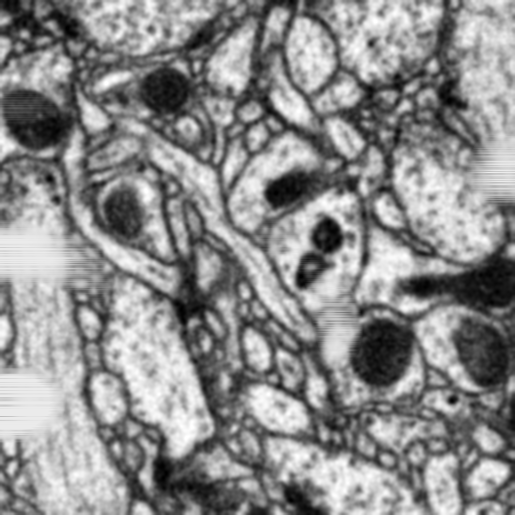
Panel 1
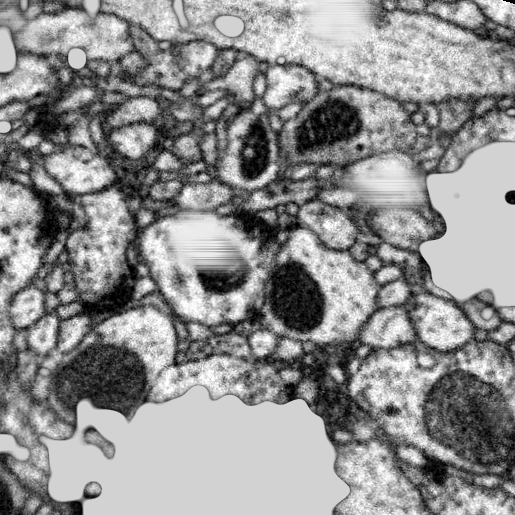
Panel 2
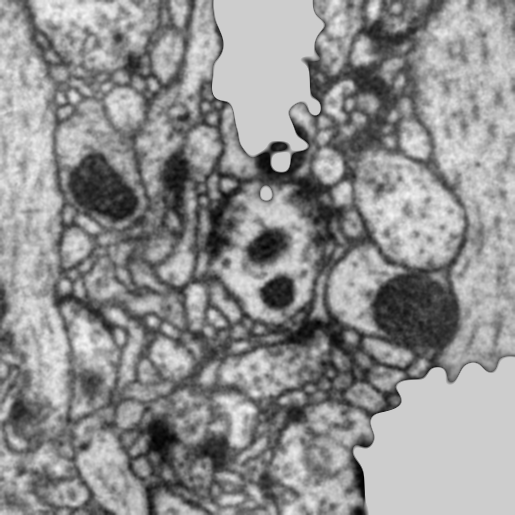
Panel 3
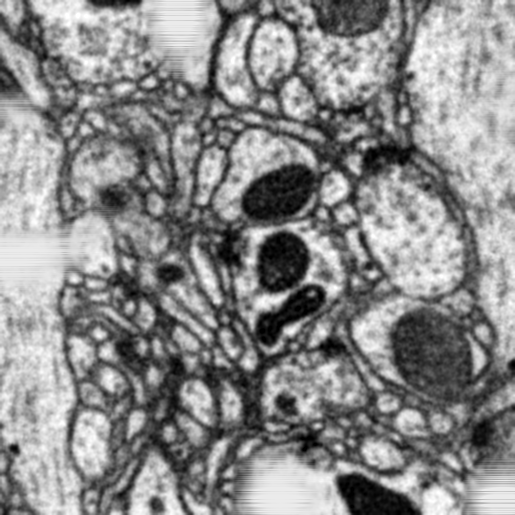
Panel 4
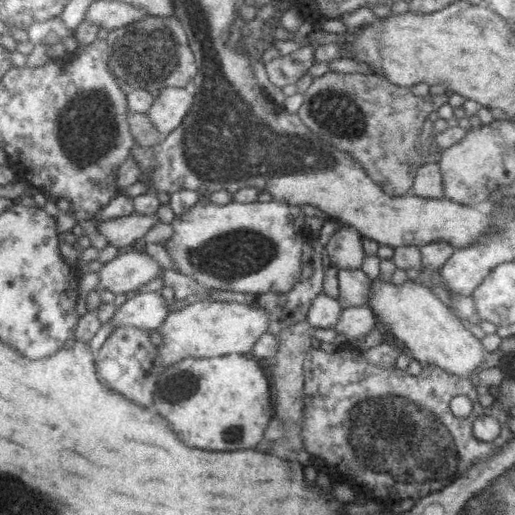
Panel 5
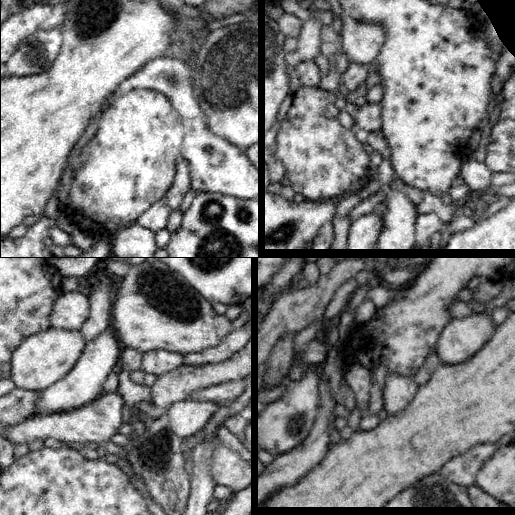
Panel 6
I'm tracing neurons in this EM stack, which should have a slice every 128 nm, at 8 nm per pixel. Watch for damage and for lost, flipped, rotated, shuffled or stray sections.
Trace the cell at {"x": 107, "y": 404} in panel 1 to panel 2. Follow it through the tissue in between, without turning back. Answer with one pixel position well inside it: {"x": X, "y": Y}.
{"x": 82, "y": 35}

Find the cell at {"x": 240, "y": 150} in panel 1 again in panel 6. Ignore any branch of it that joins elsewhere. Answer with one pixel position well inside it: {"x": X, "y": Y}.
{"x": 224, "y": 349}

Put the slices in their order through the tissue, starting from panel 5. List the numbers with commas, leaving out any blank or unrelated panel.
5, 3, 2, 4, 6, 1

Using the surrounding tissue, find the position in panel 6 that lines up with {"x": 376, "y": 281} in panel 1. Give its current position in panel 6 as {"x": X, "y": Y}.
{"x": 225, "y": 178}

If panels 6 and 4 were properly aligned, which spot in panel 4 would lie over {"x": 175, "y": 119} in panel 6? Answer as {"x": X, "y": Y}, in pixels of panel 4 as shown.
{"x": 429, "y": 283}

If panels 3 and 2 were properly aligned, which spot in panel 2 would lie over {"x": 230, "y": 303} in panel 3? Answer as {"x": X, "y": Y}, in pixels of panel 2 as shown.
{"x": 177, "y": 202}

